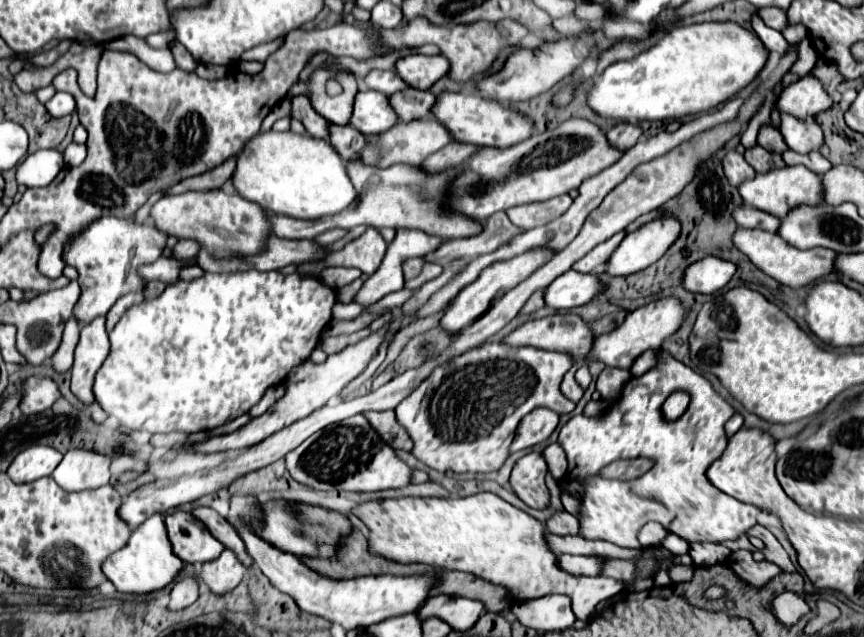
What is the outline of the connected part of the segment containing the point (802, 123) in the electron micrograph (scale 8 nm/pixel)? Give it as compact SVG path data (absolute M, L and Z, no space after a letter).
M782 113L780 133L786 145L796 153L820 149L820 143L822 143L822 129L814 119L796 119L794 115Z

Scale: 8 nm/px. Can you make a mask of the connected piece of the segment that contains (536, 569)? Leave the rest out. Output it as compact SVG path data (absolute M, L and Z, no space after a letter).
M476 493L460 499L400 497L370 501L354 509L354 515L370 529L370 547L386 559L400 563L424 563L478 575L508 587L518 601L560 593L572 599L576 619L588 621L596 605L616 597L624 585L608 577L572 575L558 565L558 557L546 541L546 525L512 507L494 493Z

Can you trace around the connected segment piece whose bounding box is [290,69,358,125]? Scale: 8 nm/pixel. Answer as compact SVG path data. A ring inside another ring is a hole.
M318 69L312 75L312 83L296 83L290 89L290 95L298 95L298 93L308 93L316 111L320 111L320 115L324 115L324 119L328 119L334 125L348 125L350 117L352 117L352 107L354 107L354 97L358 93L358 85L354 75L350 73L332 73L326 69ZM330 79L338 79L338 83L342 85L342 93L340 95L328 95L326 93L326 83Z

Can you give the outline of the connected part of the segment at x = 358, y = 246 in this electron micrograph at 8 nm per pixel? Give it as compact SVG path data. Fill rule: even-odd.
M368 229L362 237L350 241L344 249L330 253L325 259L308 262L300 265L297 272L304 276L318 276L320 272L328 267L356 267L366 275L372 275L386 251L386 241L376 229Z

